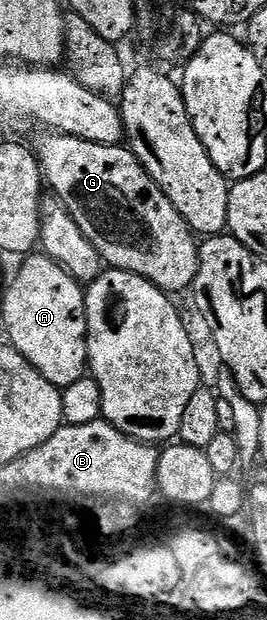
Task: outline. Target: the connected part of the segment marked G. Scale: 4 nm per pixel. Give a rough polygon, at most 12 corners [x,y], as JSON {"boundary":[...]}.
{"boundary":[[47,134],[43,179],[110,268],[188,292],[201,248],[128,146]]}

